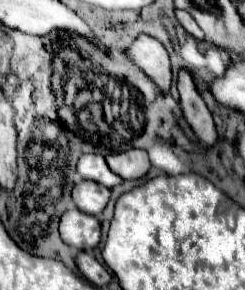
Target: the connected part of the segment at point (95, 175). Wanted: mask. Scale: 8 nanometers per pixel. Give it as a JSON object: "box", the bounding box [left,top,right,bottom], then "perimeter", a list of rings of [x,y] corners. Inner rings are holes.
{"box":[78,153,122,187],"perimeter":[[[88,153],[88,155],[82,155],[80,161],[78,161],[78,173],[82,175],[82,179],[90,179],[90,181],[96,181],[104,187],[114,187],[114,185],[120,185],[122,179],[110,171],[110,167],[106,165],[106,159],[102,155],[94,155],[94,153]]]}

